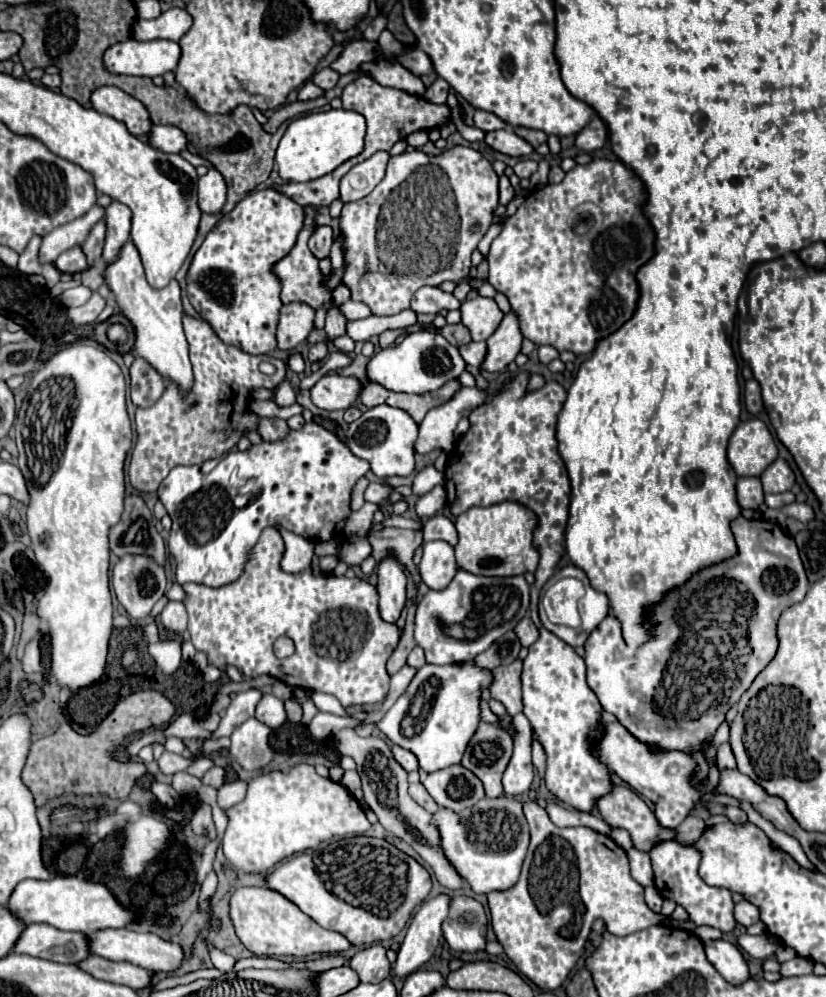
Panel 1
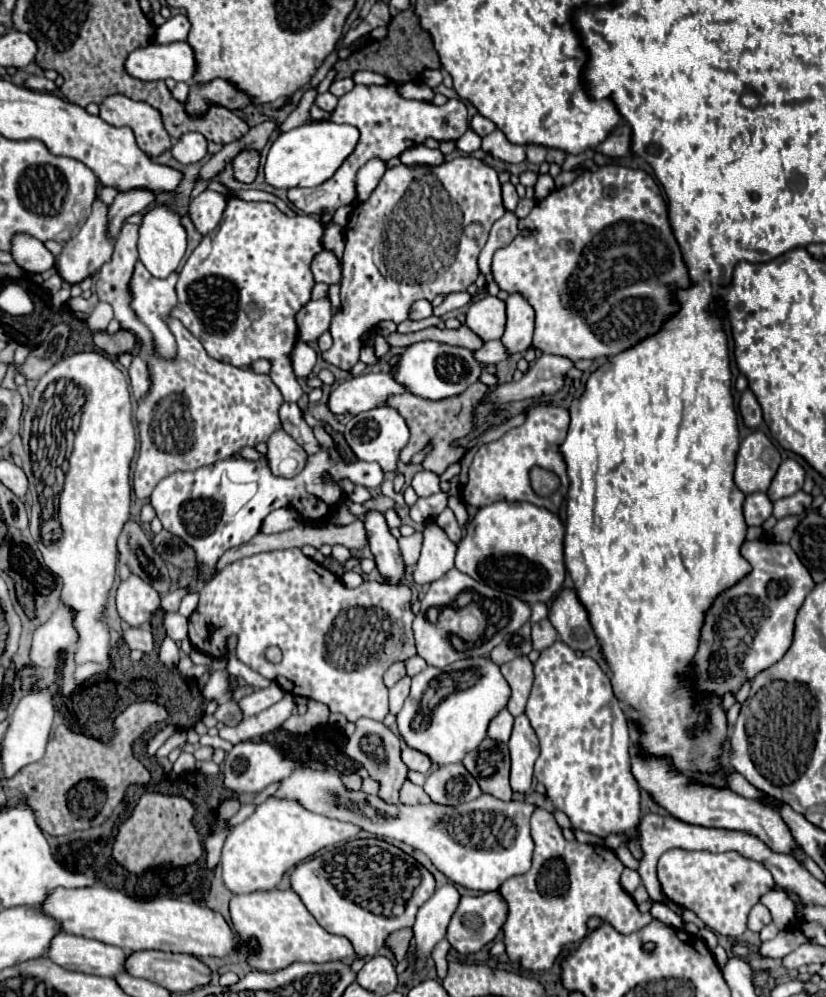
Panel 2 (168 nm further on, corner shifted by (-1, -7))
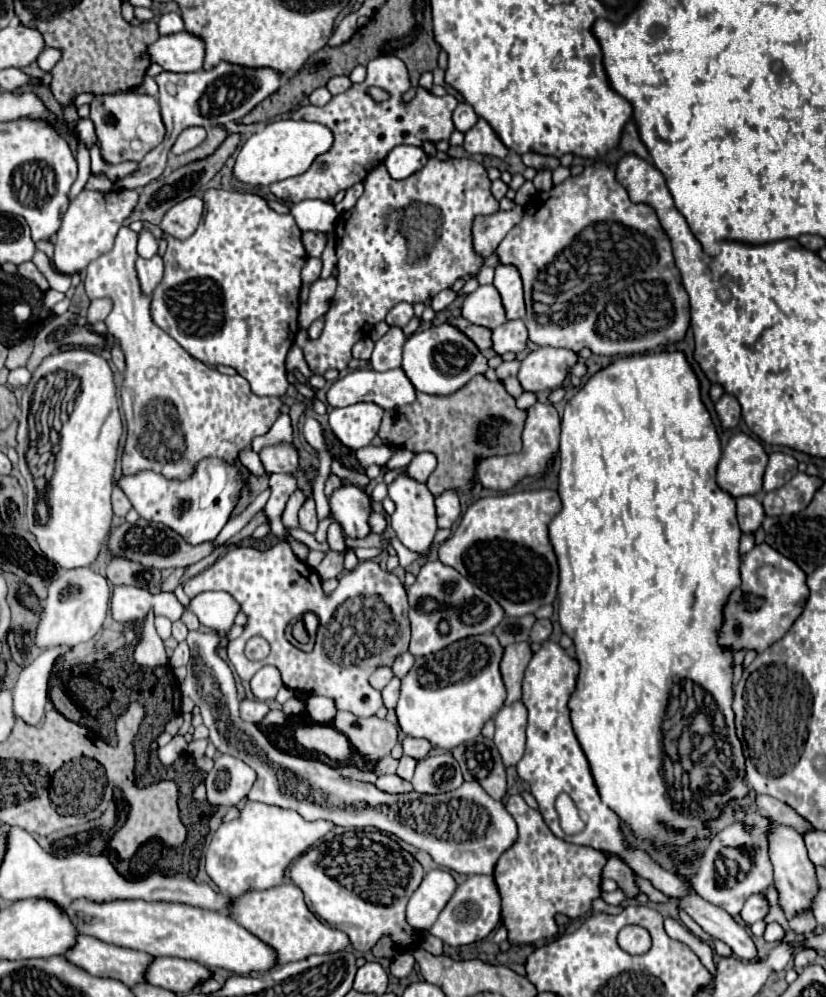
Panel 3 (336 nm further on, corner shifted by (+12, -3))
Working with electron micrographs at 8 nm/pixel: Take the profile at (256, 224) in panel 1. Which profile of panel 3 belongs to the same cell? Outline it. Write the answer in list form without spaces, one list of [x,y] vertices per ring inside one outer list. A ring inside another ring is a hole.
[[[208,189],[204,191],[202,195],[202,201],[204,201],[204,217],[198,225],[198,229],[194,231],[192,237],[184,239],[184,241],[178,241],[178,239],[168,239],[166,237],[166,253],[164,253],[164,279],[160,281],[160,285],[154,289],[152,293],[152,319],[154,323],[166,331],[172,339],[176,339],[192,357],[196,357],[198,361],[202,363],[208,363],[208,365],[228,365],[228,367],[234,367],[238,375],[242,375],[248,383],[250,383],[250,389],[254,395],[260,395],[260,397],[266,397],[266,395],[274,395],[274,397],[282,397],[288,389],[288,379],[286,379],[286,367],[284,367],[284,361],[286,361],[286,353],[288,349],[292,347],[294,343],[294,337],[298,333],[298,307],[300,307],[300,287],[302,287],[302,281],[300,281],[300,271],[306,263],[306,249],[300,241],[302,237],[302,231],[298,229],[296,221],[292,215],[280,215],[276,213],[274,209],[270,209],[268,201],[260,195],[254,195],[254,193],[240,193],[240,191],[226,191],[226,189]]]

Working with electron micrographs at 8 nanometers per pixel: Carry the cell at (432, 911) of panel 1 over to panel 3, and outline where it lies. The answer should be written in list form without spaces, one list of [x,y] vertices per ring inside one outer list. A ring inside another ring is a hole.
[[[432,869],[424,875],[420,887],[414,891],[414,895],[408,901],[408,923],[420,931],[428,933],[428,929],[438,919],[440,911],[456,891],[454,877],[444,869]]]

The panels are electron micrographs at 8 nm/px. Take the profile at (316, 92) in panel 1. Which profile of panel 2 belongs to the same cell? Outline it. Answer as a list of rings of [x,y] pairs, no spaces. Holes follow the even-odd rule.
[[[327,91],[327,93],[319,93],[319,95],[315,97],[315,105],[317,105],[319,109],[333,111],[333,109],[335,109],[335,105],[337,105],[337,97],[335,97],[335,95],[331,95],[329,91]]]

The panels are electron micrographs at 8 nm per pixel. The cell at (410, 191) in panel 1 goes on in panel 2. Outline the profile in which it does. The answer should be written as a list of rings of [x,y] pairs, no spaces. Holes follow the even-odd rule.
[[[457,157],[457,159],[451,159],[451,161],[445,161],[441,165],[415,165],[415,167],[407,167],[407,165],[397,165],[397,167],[391,167],[385,171],[383,179],[379,181],[377,189],[373,191],[373,195],[369,197],[369,201],[365,203],[359,203],[353,211],[353,217],[349,218],[349,223],[345,227],[345,251],[343,251],[343,279],[341,279],[341,311],[333,315],[333,321],[331,321],[331,335],[333,335],[333,347],[329,351],[323,353],[323,359],[327,363],[333,363],[335,367],[341,367],[341,369],[351,369],[357,361],[359,361],[359,349],[363,347],[361,343],[361,335],[367,333],[367,331],[373,331],[375,325],[379,321],[395,321],[395,323],[401,323],[409,317],[409,309],[411,305],[417,301],[417,299],[427,299],[427,301],[433,301],[435,295],[449,295],[449,293],[455,293],[455,291],[465,291],[471,283],[475,283],[477,275],[479,275],[479,267],[477,267],[477,255],[479,251],[483,249],[487,237],[489,237],[489,231],[493,227],[493,223],[497,219],[501,219],[505,213],[505,207],[503,207],[503,201],[501,201],[501,183],[497,179],[497,173],[493,167],[485,165],[483,161],[475,159],[475,157]]]

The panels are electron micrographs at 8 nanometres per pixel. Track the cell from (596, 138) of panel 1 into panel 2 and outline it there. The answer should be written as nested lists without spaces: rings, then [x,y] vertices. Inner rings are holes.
[[[619,123],[609,137],[595,147],[597,153],[603,153],[607,157],[625,157],[629,155],[629,141],[631,141],[631,129],[627,123]]]

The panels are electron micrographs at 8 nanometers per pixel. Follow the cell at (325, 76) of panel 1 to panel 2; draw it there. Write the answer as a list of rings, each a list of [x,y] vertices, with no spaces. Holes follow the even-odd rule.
[[[335,79],[335,81],[331,83],[329,91],[331,91],[335,97],[341,97],[341,95],[345,95],[347,91],[351,91],[353,85],[355,85],[353,79]]]

